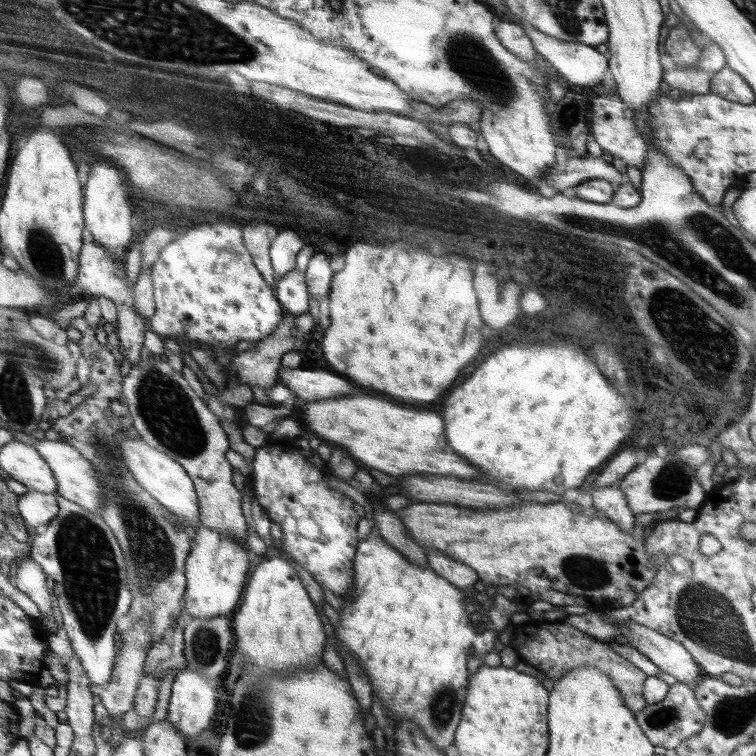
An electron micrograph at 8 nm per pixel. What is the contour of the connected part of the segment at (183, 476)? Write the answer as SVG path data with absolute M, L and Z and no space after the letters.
M128 438L122 442L122 456L126 457L126 465L132 469L136 479L150 491L156 499L172 512L180 514L184 520L197 524L200 521L199 495L196 494L194 480L184 470L184 466L175 458L170 458L168 454L160 452L158 448L146 442L143 438Z

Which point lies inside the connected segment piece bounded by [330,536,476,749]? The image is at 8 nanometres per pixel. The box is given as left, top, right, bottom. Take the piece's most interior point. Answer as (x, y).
(408, 626)

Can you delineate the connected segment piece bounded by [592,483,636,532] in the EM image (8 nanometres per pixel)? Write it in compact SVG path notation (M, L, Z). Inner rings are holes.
M617 483L594 488L592 496L594 506L604 511L616 525L624 528L626 532L634 529L636 514L628 507L624 492Z

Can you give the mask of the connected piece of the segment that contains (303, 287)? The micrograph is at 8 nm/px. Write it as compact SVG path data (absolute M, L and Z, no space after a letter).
M298 268L290 270L285 276L278 279L277 287L274 289L282 308L291 314L302 315L309 311L308 286L306 276Z

